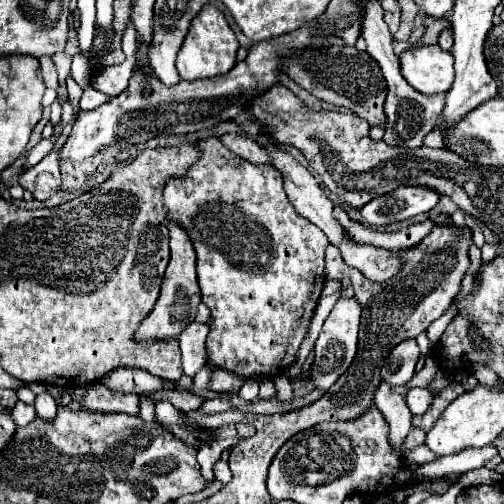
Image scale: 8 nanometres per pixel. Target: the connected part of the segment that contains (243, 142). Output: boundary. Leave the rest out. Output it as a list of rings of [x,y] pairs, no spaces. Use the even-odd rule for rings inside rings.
[[[226,133],[220,139],[232,153],[240,155],[246,161],[252,161],[252,163],[258,163],[258,165],[270,163],[270,157],[266,155],[266,151],[262,147],[258,147],[254,143],[254,139],[248,139],[248,137],[242,137],[242,135],[236,135],[236,133]]]

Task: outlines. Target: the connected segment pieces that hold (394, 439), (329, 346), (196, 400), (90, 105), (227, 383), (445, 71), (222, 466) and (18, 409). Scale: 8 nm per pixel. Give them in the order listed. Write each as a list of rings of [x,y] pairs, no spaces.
[[[380,383],[376,393],[376,407],[384,415],[388,427],[390,427],[390,447],[396,451],[404,445],[404,439],[412,427],[412,411],[408,409],[404,401],[404,393],[398,389],[392,389],[386,383]]]
[[[340,297],[338,303],[334,305],[330,317],[324,321],[322,333],[316,341],[314,347],[314,361],[308,373],[308,381],[316,387],[316,389],[328,389],[352,363],[354,355],[356,355],[356,343],[358,343],[358,325],[360,325],[360,305],[356,299],[346,299]]]
[[[150,393],[148,399],[154,401],[154,403],[158,403],[158,401],[170,401],[174,407],[178,407],[182,411],[198,409],[206,401],[206,397],[202,399],[200,395],[194,395],[194,393]]]
[[[86,87],[84,93],[82,93],[82,97],[80,97],[78,107],[80,109],[94,109],[96,105],[102,105],[108,99],[110,99],[108,95],[92,95],[92,87]]]
[[[216,369],[214,371],[214,375],[212,375],[212,381],[210,381],[210,389],[212,391],[232,391],[232,393],[236,393],[236,391],[240,391],[240,387],[246,383],[246,379],[242,377],[238,377],[238,375],[234,375],[234,373],[230,373],[230,371],[226,371],[226,369]]]
[[[438,45],[408,47],[400,55],[402,77],[420,93],[442,93],[448,91],[454,81],[454,57],[444,53]]]
[[[216,461],[216,465],[214,465],[214,475],[216,475],[216,479],[218,479],[222,485],[226,485],[226,483],[232,479],[232,471],[230,471],[230,467],[228,467],[226,461]]]
[[[18,401],[18,405],[12,409],[12,417],[18,427],[26,427],[26,425],[30,425],[30,421],[36,419],[36,409],[34,409],[34,405],[26,405],[26,403]]]

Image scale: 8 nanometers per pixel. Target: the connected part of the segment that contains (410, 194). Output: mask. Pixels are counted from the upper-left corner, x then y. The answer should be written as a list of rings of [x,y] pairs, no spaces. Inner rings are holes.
[[[410,185],[396,189],[394,193],[386,193],[366,203],[360,209],[362,223],[370,227],[390,225],[396,221],[410,219],[412,215],[426,213],[436,207],[440,195],[434,189],[426,189],[424,185]]]

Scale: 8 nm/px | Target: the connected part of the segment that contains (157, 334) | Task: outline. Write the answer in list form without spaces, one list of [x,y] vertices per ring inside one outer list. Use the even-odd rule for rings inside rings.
[[[168,223],[168,229],[170,229],[170,253],[172,253],[170,263],[168,263],[162,287],[160,287],[160,297],[158,297],[154,309],[148,313],[146,319],[142,319],[142,323],[138,325],[138,329],[134,333],[136,343],[180,337],[182,329],[186,329],[186,325],[194,321],[196,311],[198,311],[200,289],[198,289],[198,281],[196,281],[196,253],[194,253],[194,247],[190,243],[188,233],[184,233],[184,229],[180,225]]]

